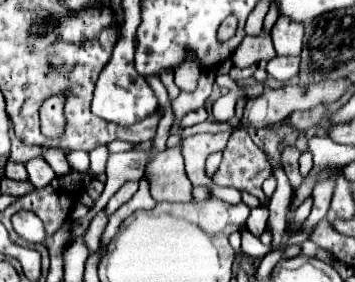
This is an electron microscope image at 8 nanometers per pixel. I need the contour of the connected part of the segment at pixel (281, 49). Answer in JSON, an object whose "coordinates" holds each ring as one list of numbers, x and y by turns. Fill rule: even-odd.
{"coordinates":[[279,17,271,29,271,39,277,55,301,55,303,49,303,25,287,17]]}

